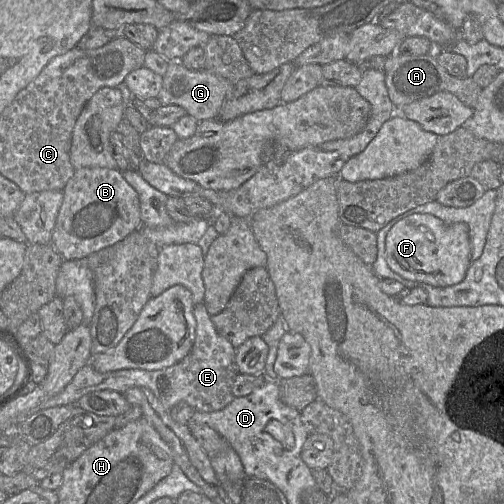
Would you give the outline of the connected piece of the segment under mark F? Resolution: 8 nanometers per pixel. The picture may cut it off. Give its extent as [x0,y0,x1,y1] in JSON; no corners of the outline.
[386,214,472,287]

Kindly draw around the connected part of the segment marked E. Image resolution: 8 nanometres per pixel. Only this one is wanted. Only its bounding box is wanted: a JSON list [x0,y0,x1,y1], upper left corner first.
[28,302,239,417]

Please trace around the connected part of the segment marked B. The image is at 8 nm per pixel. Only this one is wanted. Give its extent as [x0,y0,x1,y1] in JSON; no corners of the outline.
[51,167,142,260]

